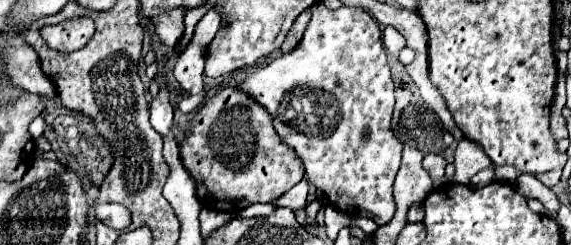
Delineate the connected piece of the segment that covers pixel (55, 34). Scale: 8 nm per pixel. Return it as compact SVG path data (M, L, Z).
M82 17L80 21L72 19L56 27L44 27L42 37L50 47L58 51L74 51L88 43L88 39L92 37L92 31L94 31L92 21L88 17Z

